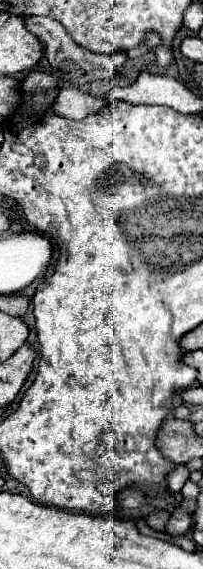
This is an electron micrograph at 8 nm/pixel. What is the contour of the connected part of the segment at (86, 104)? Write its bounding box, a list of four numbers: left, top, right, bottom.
[55,85,107,121]

